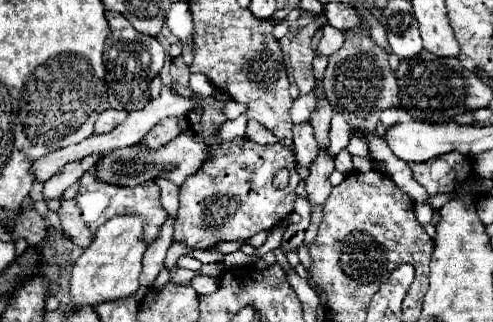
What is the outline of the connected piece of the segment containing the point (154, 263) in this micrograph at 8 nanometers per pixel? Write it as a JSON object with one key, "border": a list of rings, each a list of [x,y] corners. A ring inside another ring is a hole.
{"border":[[[168,218],[160,230],[158,240],[152,242],[144,252],[142,274],[139,276],[140,286],[152,286],[156,276],[164,268],[164,256],[166,256],[170,242],[172,242],[172,234],[174,234],[174,218]]]}

